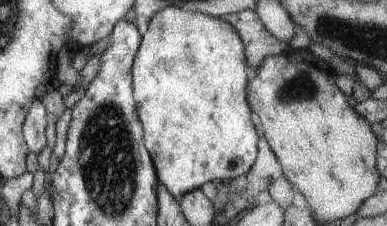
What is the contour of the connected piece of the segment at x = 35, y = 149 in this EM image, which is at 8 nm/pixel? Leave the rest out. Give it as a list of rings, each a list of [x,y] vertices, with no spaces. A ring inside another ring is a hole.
[[[36,97],[32,101],[24,125],[22,125],[22,135],[24,135],[24,141],[26,141],[29,152],[38,155],[46,147],[45,131],[49,120],[51,119],[43,102]]]

